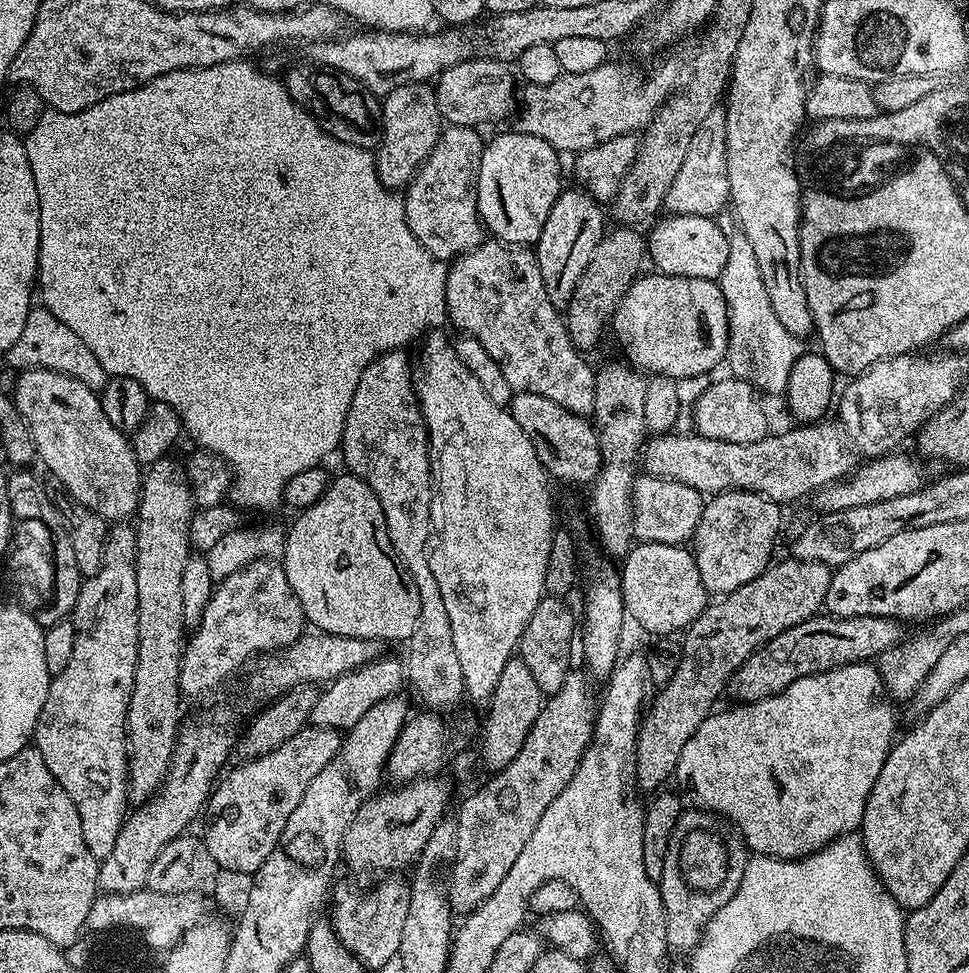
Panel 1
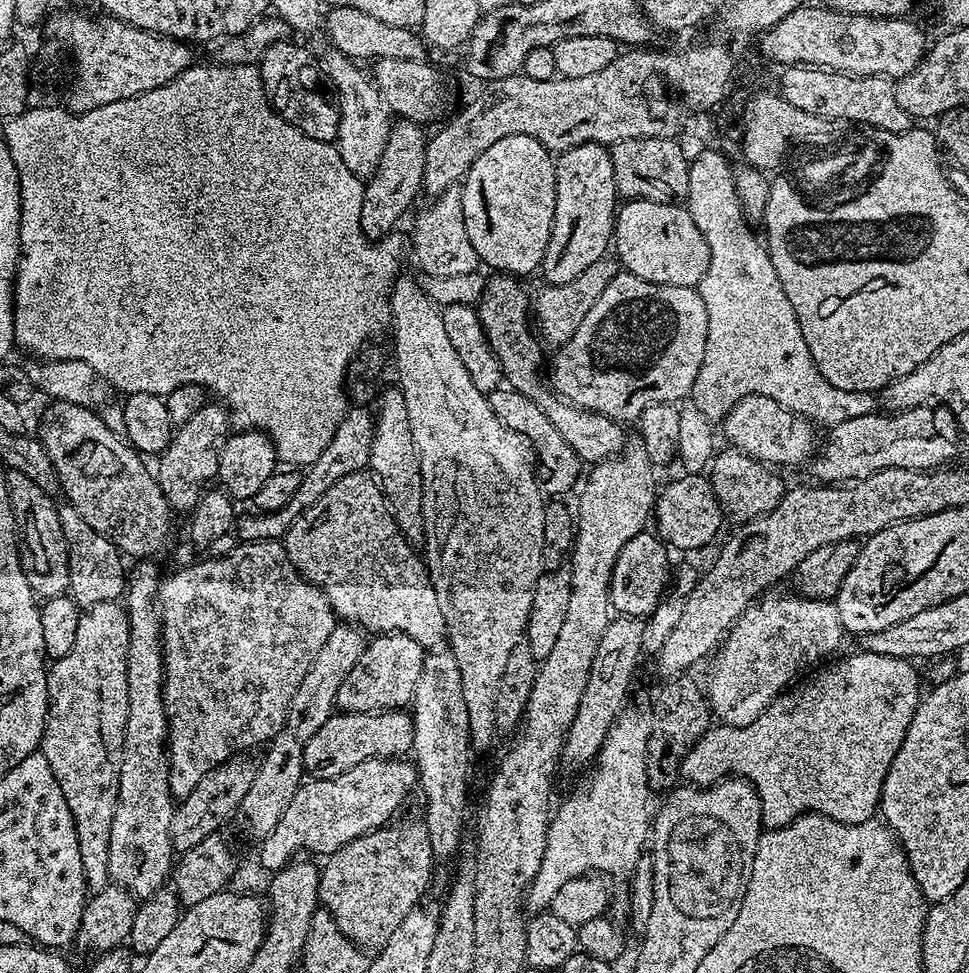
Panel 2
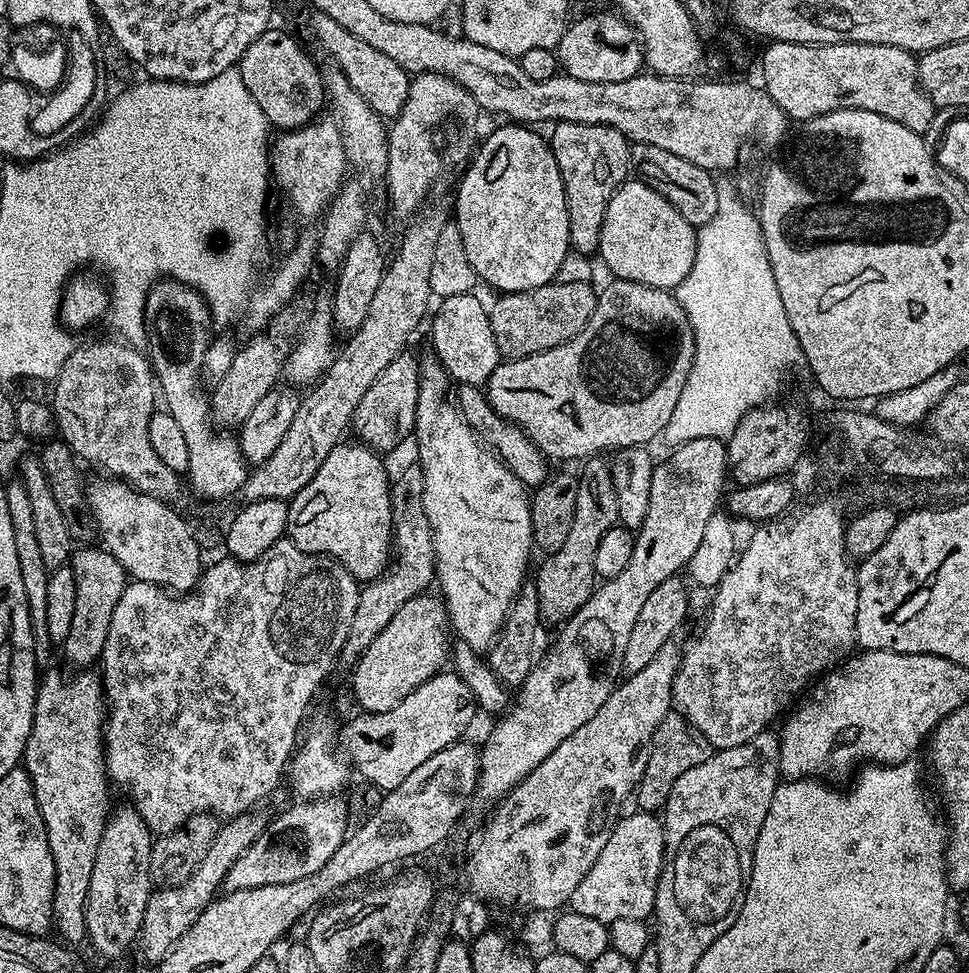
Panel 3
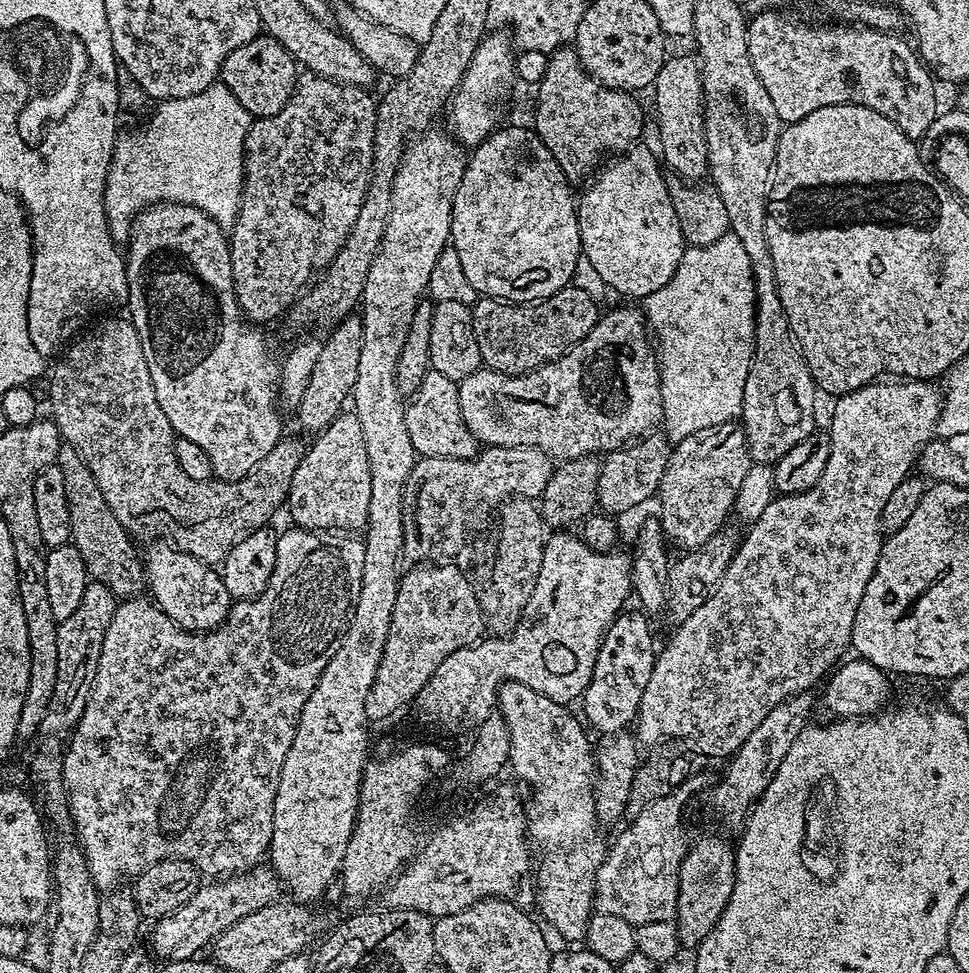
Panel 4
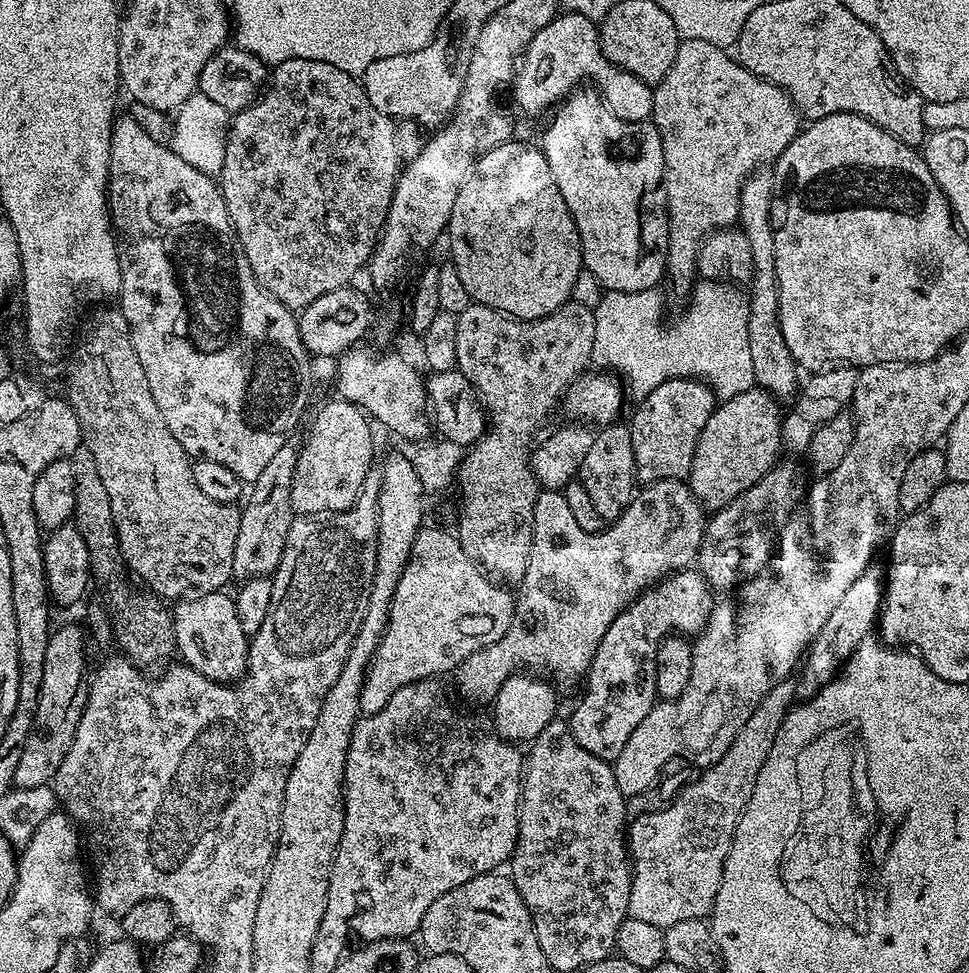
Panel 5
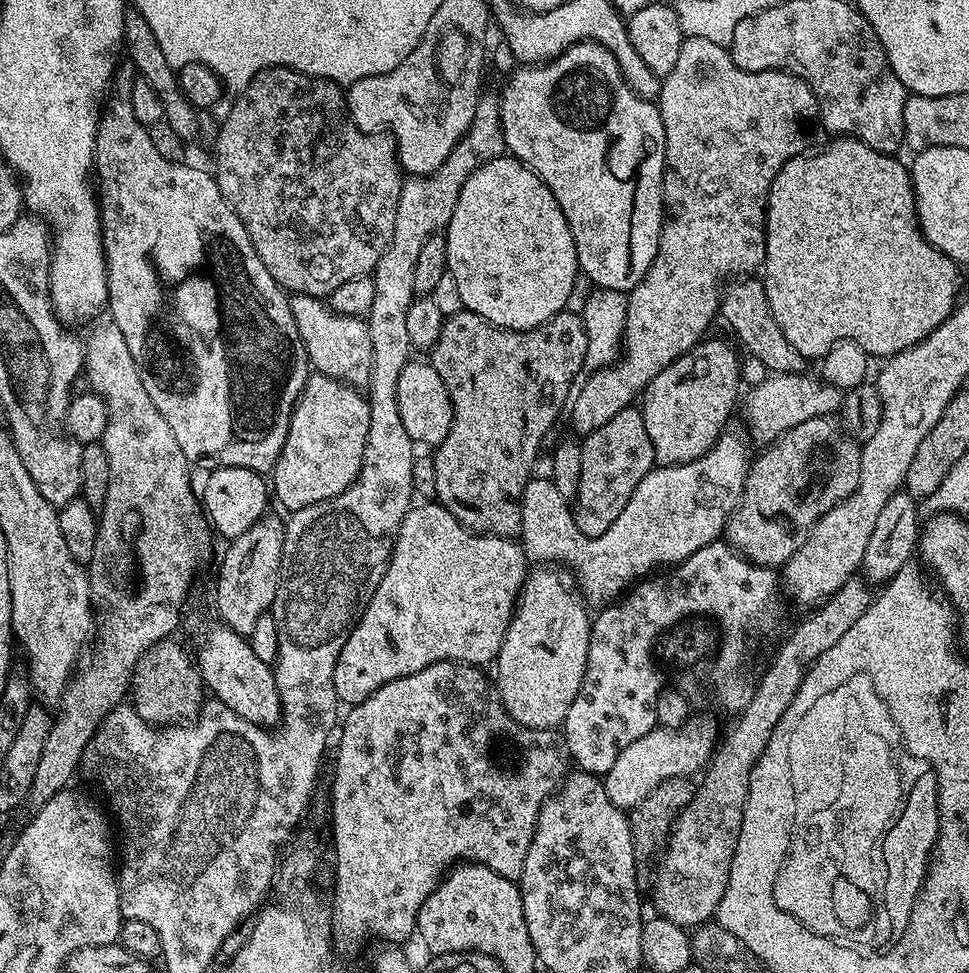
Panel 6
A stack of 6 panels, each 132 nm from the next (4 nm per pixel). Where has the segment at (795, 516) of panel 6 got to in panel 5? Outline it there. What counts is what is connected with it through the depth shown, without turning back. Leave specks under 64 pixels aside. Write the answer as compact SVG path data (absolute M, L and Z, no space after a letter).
M777 463L750 490L738 494L725 508L717 508L707 517L704 537L694 564L713 589L735 589L741 583L740 568L748 568L749 577L767 567L778 539L778 529L806 492L806 479L792 464Z

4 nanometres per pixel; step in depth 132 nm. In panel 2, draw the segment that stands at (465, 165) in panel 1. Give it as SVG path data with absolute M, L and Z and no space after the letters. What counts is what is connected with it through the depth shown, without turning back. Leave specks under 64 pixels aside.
M447 188L431 203L432 205L417 218L416 229L412 232L412 248L416 251L416 260L420 263L421 270L425 272L425 277L454 276L477 271L481 263L466 234L460 188Z

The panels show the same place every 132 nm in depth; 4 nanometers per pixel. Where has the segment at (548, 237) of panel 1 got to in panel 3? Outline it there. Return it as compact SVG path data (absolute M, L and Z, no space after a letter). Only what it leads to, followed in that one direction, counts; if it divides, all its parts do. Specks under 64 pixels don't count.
M561 120L550 135L552 153L558 162L566 190L566 210L570 214L570 248L592 254L600 247L602 222L610 198L630 176L632 150L629 140L605 124L579 124Z

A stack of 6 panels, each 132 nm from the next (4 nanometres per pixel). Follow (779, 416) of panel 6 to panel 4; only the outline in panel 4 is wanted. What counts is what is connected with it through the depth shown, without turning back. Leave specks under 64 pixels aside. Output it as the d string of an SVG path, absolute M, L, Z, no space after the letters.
M743 423L710 426L710 430L698 430L698 434L690 434L690 438L682 438L682 442L675 444L668 453L668 465L662 474L658 493L658 501L660 500L658 519L664 528L665 537L673 545L676 543L680 550L691 550L705 544L713 534L725 527L736 507L742 478L746 478L746 470L750 470L752 463L754 461L748 453L748 439L744 433Z

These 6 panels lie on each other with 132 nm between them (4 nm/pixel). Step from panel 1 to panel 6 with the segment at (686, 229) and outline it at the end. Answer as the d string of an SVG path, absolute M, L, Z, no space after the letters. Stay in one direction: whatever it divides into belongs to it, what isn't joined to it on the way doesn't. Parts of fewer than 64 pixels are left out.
M585 42L570 46L560 56L555 56L543 64L520 66L512 72L508 85L504 88L504 96L499 97L500 117L504 131L504 147L516 159L522 161L530 170L534 170L550 186L550 194L558 202L562 214L566 214L566 222L570 226L570 234L574 238L576 257L580 263L580 272L592 279L596 288L609 288L615 292L629 293L650 270L660 245L660 231L664 225L664 155L666 154L666 130L662 126L662 114L653 101L642 98L624 81L622 70L601 44Z

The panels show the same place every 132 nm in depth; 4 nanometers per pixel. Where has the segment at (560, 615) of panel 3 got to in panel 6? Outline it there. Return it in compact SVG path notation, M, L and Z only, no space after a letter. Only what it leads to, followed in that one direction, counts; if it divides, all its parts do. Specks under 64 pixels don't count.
M712 339L701 340L685 356L670 362L642 393L646 434L650 434L650 442L654 442L657 465L685 464L702 458L702 454L716 447L717 438L725 431L727 424L724 423L735 408L737 411L741 395L741 353L724 340Z

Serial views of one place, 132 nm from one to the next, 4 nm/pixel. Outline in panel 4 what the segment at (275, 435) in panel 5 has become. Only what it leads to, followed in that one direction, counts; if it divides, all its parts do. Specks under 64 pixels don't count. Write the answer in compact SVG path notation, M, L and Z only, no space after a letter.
M151 204L132 221L126 247L126 311L134 330L138 330L142 358L146 358L146 370L150 370L162 414L166 414L176 436L202 446L210 457L215 479L246 478L282 439L278 407L281 361L278 356L276 360L265 329L245 320L238 306L230 262L232 249L225 229L189 204Z

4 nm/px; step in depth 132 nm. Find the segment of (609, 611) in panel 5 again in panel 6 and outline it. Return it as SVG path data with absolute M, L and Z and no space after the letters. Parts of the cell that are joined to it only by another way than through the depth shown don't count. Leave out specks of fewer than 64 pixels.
M725 430L717 438L716 447L702 454L702 458L694 458L694 462L685 464L654 466L648 471L646 478L638 482L638 490L634 490L630 502L626 502L626 510L618 514L614 526L610 526L610 530L606 530L606 534L601 536L587 536L582 534L582 530L578 530L569 500L558 494L558 486L554 486L551 479L529 479L520 499L522 526L519 539L522 541L524 555L537 565L563 566L573 577L576 575L580 579L579 591L589 605L607 606L613 603L649 574L665 566L678 565L690 558L690 554L702 550L702 546L721 539L722 533L727 529L728 519L740 504L744 493L744 480L750 467L749 441L746 436L745 440L742 433Z

